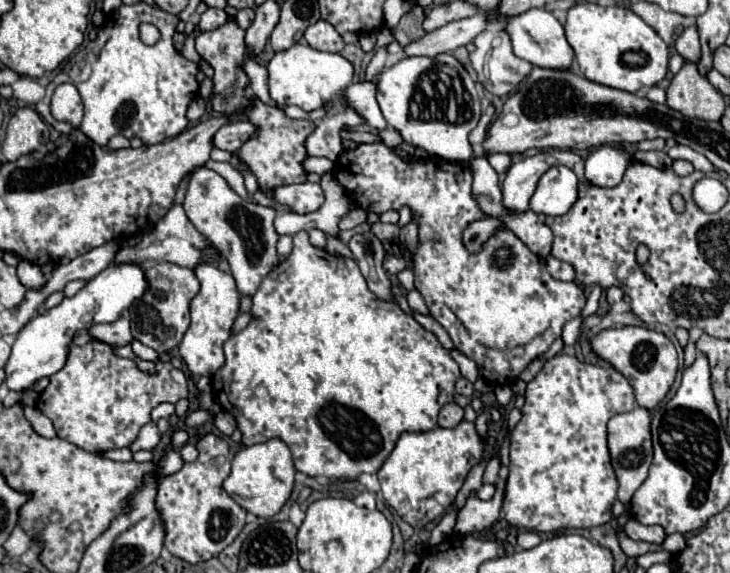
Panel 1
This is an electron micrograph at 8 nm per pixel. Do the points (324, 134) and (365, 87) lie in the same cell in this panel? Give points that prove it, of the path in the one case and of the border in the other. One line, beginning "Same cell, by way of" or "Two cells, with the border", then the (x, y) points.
Two cells, with the border (346, 107), (349, 109), (354, 109), (355, 113), (359, 113), (359, 115), (363, 117), (363, 121), (365, 121), (365, 126)

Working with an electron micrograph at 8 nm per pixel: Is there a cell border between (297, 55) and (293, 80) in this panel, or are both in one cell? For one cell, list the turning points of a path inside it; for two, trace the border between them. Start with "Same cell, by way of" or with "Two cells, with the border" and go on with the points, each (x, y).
Same cell, by way of (295, 68)

